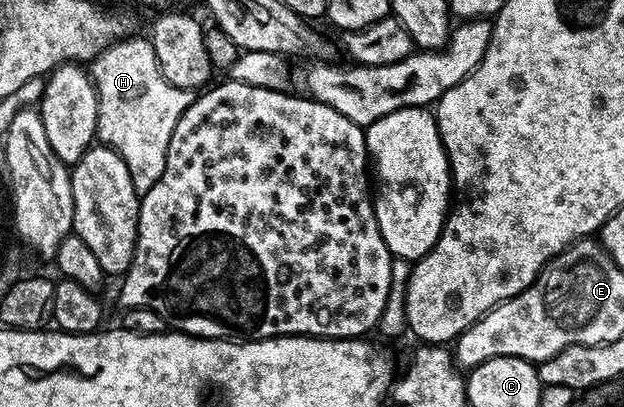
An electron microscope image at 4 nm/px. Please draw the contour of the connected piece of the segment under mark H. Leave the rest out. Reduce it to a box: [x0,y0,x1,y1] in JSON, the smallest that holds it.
[90,35,193,195]

